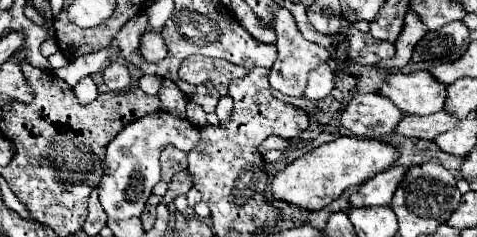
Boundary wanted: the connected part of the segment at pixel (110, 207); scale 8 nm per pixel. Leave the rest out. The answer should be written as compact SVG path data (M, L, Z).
M149 113L139 121L127 123L105 149L105 169L99 183L99 201L107 217L123 221L139 217L151 195L153 185L159 181L159 153L165 145L175 145L181 151L191 151L199 143L199 129L171 113Z

